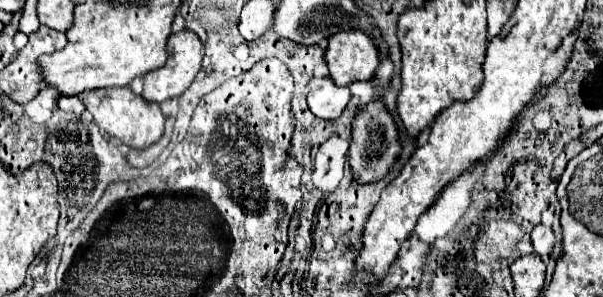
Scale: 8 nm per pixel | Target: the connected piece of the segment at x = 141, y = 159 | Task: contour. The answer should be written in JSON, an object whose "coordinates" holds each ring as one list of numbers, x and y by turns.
{"coordinates":[[167,119,167,125,165,125,165,133,163,133,163,137,155,143,155,145,151,145,151,147,147,147,147,149,143,149,143,151,137,151,137,149,131,149,129,153,127,153,127,163,131,165,131,167,147,167,147,165,151,165,159,155,161,155,161,151,167,147,167,143,169,143,169,139,171,139,171,131,173,131,173,123,175,123,175,119]]}

